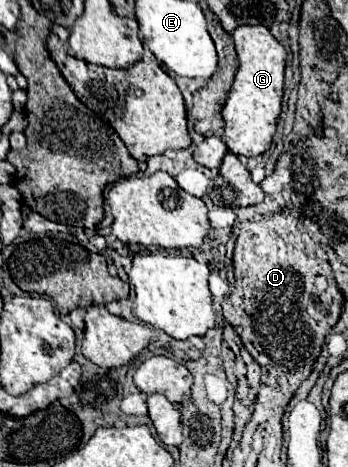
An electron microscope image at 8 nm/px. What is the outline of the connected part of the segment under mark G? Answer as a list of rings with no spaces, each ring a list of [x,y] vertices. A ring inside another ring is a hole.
[[[241,25],[233,31],[233,41],[239,57],[235,83],[223,107],[225,119],[225,145],[235,155],[255,157],[269,149],[275,135],[277,119],[281,113],[283,73],[285,73],[285,47],[263,25]]]

